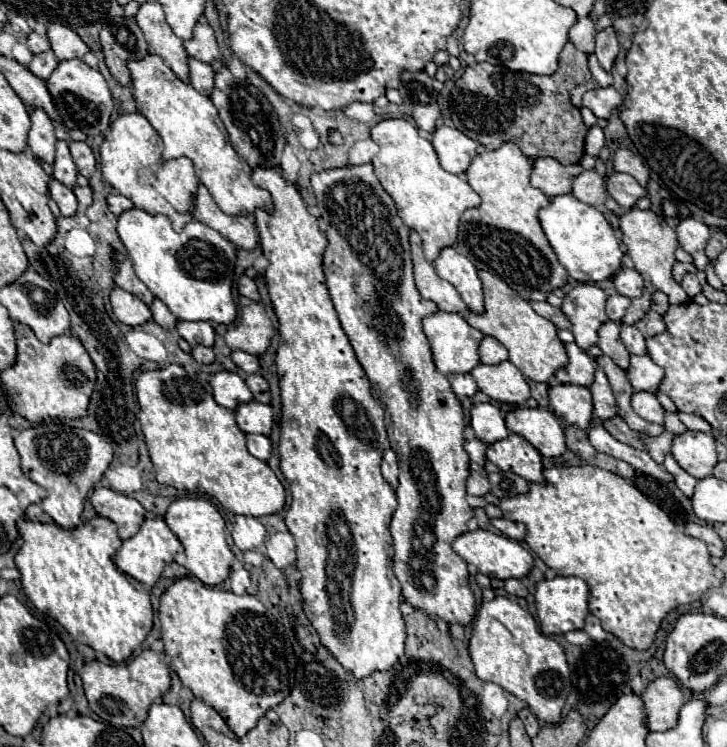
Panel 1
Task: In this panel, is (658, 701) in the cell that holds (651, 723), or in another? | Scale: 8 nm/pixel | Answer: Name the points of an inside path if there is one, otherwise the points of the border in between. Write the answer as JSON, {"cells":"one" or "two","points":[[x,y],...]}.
{"cells":"one","points":[[655,712]]}

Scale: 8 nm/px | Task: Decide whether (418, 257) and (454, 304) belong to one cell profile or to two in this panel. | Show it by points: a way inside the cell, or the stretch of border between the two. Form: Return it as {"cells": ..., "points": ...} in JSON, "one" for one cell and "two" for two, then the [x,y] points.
{"cells":"one","points":[[433,283]]}

